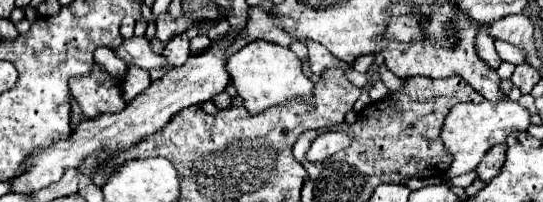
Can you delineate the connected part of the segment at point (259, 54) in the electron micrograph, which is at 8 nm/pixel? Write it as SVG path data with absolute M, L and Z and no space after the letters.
M254 41L228 57L228 75L230 83L236 87L236 93L244 99L244 107L250 115L256 115L276 103L284 103L294 97L310 99L314 83L302 71L302 61L288 49L268 41Z

